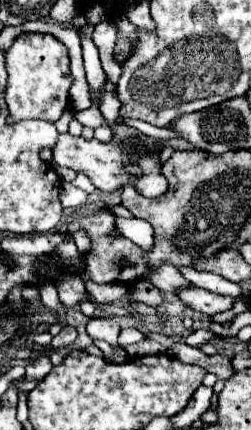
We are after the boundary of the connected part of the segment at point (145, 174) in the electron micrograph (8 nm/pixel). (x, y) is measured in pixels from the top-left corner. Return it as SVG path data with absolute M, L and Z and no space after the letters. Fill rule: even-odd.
M117 124L113 126L113 140L111 142L99 142L99 140L83 140L81 136L75 138L71 134L59 134L59 140L53 148L53 162L57 166L67 166L75 170L77 174L85 174L97 190L101 192L117 192L125 184L133 184L135 190L145 196L145 198L159 198L161 194L167 192L167 180L161 174L161 162L159 162L159 152L163 150L161 140L147 138L139 130L127 126L127 124ZM127 164L137 164L141 168L139 174L129 174L125 170Z

